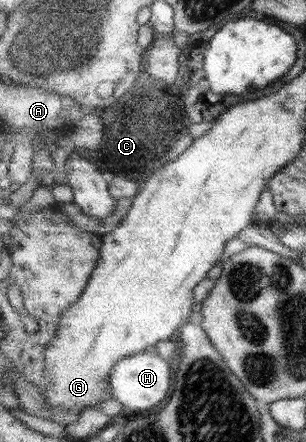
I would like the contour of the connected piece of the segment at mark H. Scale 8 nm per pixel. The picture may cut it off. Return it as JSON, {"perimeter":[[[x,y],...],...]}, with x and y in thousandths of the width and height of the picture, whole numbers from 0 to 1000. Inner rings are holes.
{"perimeter":[[[458,796],[431,805],[402,808],[379,821],[359,844],[359,873],[369,898],[425,930],[477,930],[490,921],[523,916],[556,889],[556,857],[562,857],[562,826],[516,799]]]}

